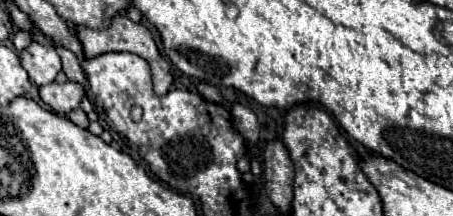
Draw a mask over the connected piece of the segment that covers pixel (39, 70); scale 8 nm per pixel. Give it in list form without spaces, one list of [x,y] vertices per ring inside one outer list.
[[[35,40],[29,44],[27,50],[21,52],[21,62],[23,68],[29,72],[29,78],[37,86],[55,82],[57,74],[61,72],[61,58],[57,50],[49,44],[39,44]]]

